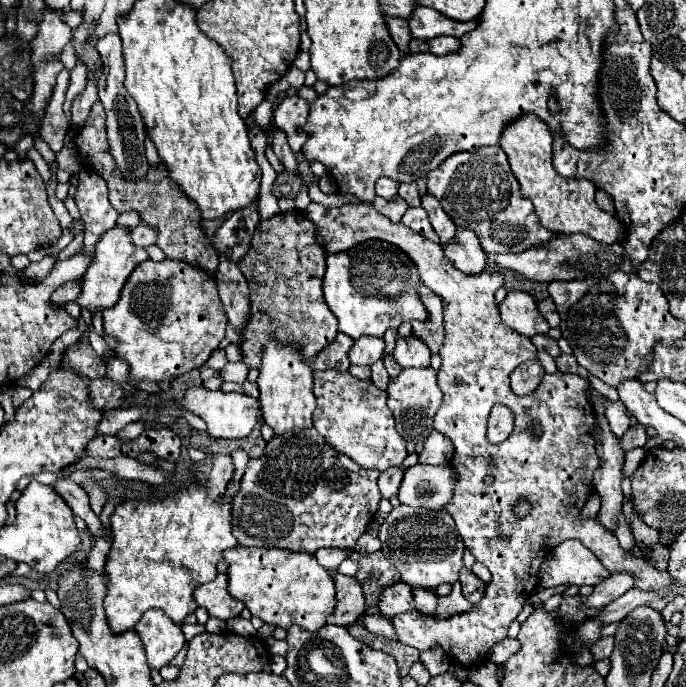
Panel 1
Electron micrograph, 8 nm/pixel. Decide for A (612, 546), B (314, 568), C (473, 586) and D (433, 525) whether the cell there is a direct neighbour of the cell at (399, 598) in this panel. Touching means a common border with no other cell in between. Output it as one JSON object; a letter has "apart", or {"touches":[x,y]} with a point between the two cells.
{"A":{"touches":[401,613]},"B":"apart","C":"apart","D":{"touches":[406,583]}}

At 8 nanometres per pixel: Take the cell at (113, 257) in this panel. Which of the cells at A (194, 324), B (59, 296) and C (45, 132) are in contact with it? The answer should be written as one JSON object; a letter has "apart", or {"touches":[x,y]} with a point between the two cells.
{"A":{"touches":[124,284]},"B":{"touches":[80,290]},"C":"apart"}

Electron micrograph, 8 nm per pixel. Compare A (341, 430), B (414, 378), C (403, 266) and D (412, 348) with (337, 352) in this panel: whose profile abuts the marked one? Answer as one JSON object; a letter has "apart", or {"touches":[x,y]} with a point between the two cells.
{"A":{"touches":[331,368]},"B":"apart","C":{"touches":[347,335]},"D":"apart"}

